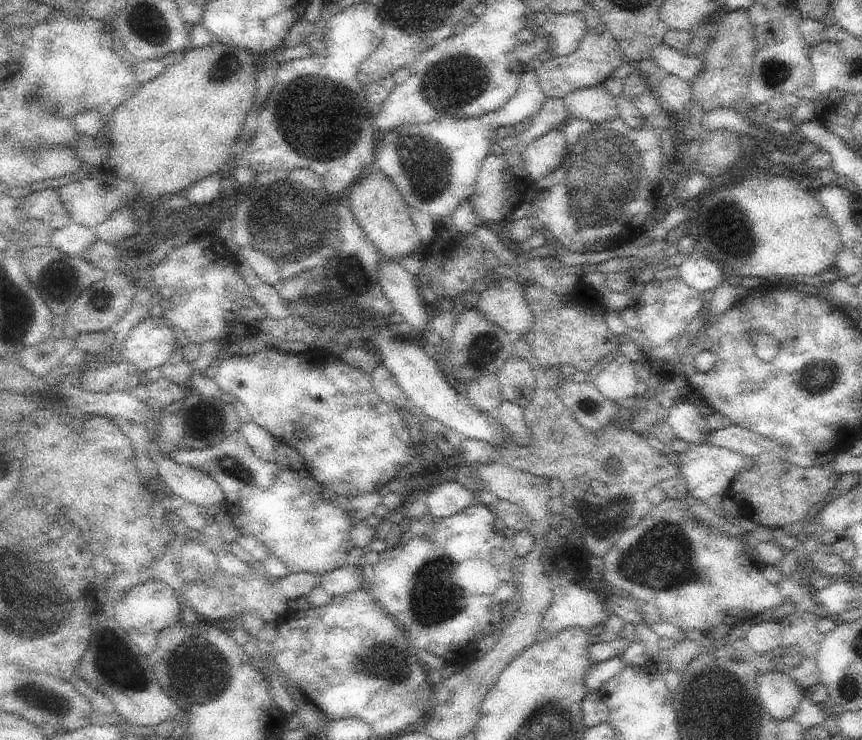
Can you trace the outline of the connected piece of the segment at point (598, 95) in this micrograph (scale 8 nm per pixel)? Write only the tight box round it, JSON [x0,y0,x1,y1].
[564,86,621,123]

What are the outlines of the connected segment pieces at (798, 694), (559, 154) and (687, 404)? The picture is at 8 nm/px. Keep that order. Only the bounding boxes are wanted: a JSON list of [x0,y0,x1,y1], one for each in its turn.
[[756,670,808,722],[523,128,568,183],[667,397,708,444]]

